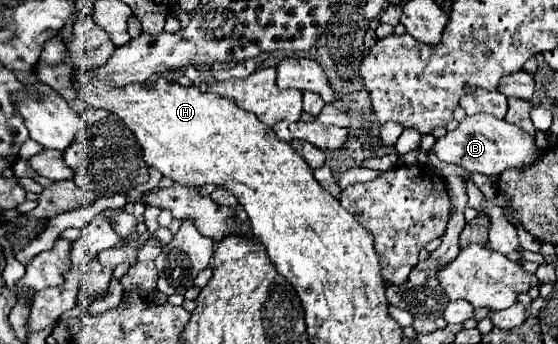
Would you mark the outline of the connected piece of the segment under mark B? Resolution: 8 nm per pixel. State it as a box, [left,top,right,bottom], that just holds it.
[431,115,537,175]

